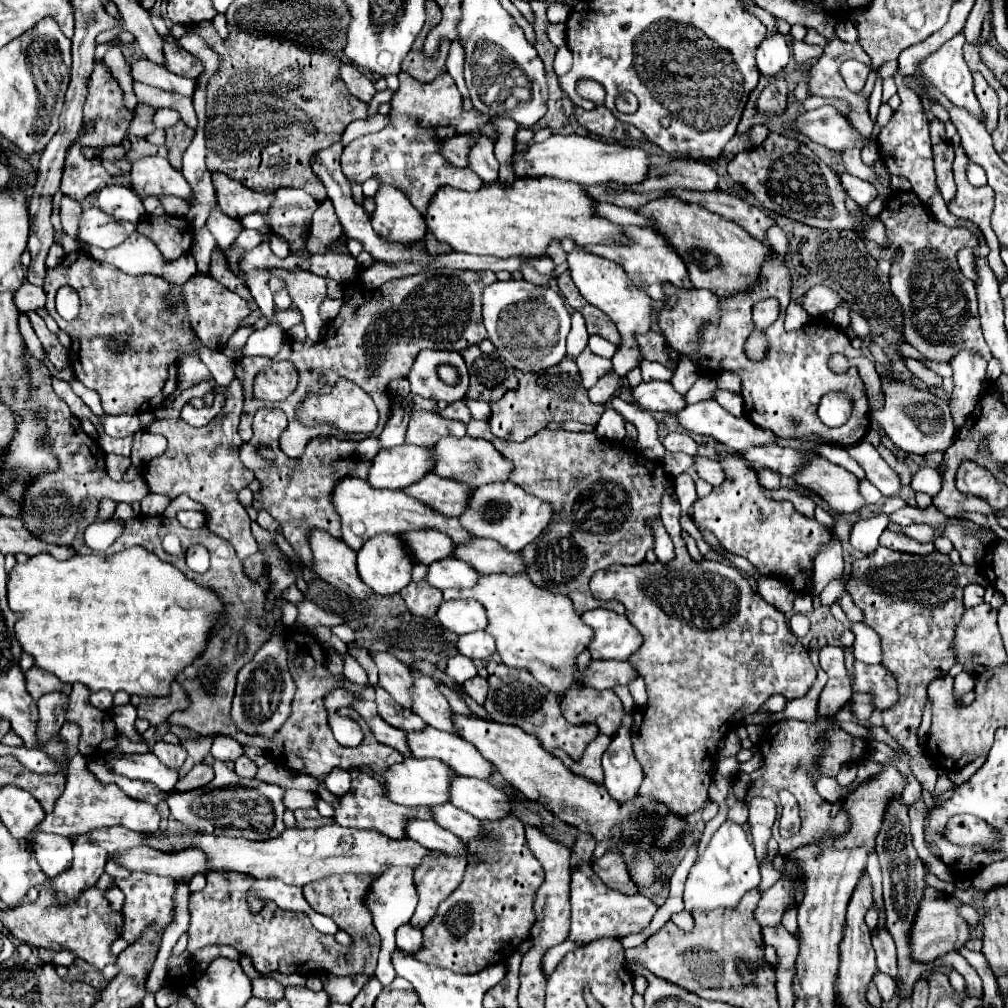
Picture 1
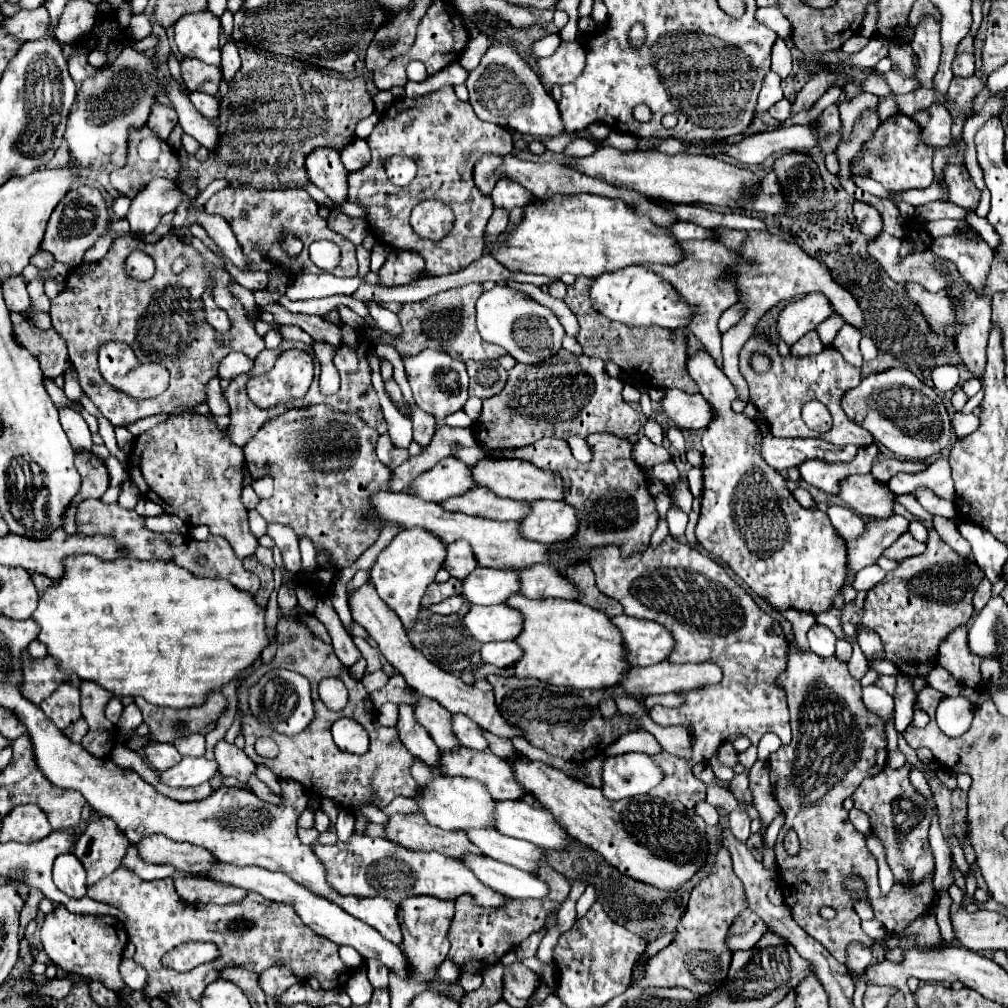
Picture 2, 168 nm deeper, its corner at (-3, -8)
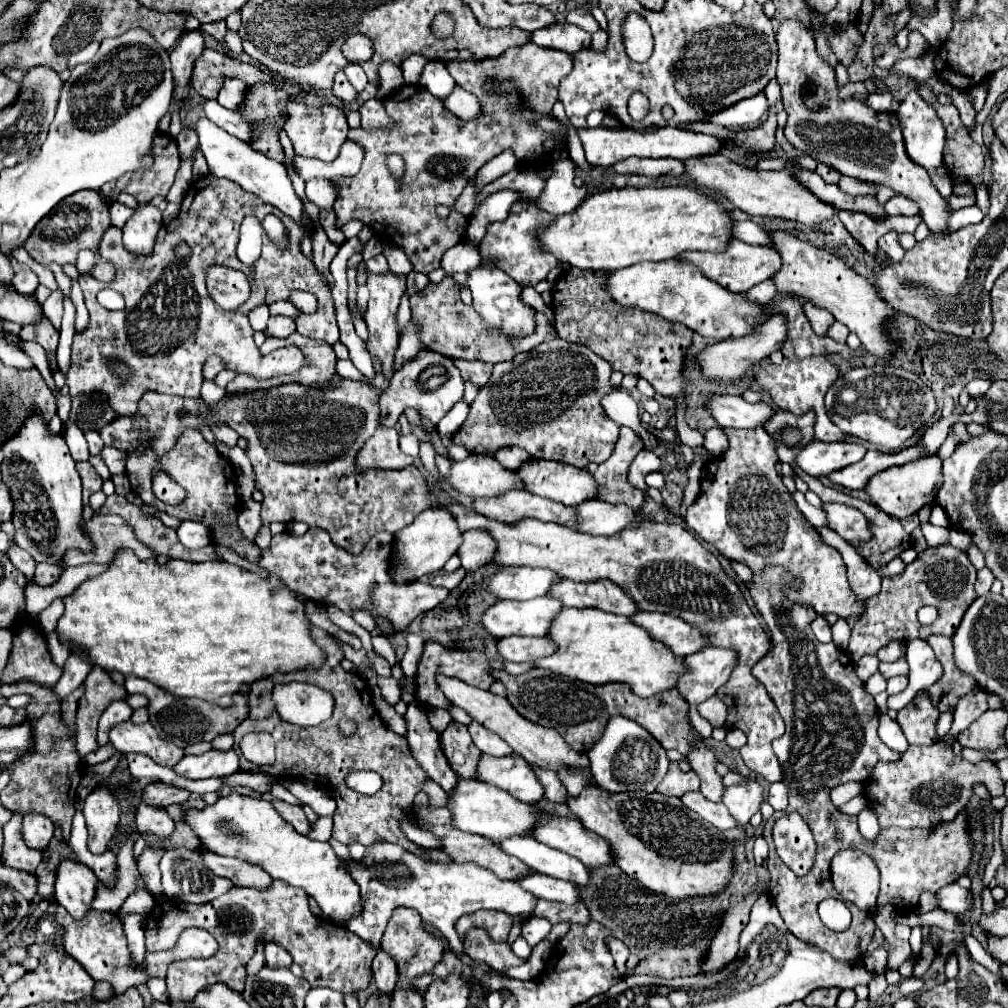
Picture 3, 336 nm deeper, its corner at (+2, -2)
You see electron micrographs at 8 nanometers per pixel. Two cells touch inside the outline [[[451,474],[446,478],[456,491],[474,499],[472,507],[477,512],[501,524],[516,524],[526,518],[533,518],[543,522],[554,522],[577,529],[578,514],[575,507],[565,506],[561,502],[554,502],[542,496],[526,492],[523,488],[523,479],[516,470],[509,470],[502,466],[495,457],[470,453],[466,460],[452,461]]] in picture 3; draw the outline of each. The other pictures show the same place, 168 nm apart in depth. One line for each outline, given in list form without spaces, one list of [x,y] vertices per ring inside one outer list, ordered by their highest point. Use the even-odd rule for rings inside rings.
[[[470,453],[466,460],[452,461],[450,467],[451,474],[446,478],[448,483],[473,499],[524,490],[523,479],[516,470],[505,468],[495,457]]]
[[[516,490],[506,492],[505,495],[488,498],[476,498],[474,512],[501,524],[516,524],[526,518],[533,518],[543,522],[554,522],[577,529],[578,514],[575,507],[565,506],[561,502],[554,502],[542,496]]]

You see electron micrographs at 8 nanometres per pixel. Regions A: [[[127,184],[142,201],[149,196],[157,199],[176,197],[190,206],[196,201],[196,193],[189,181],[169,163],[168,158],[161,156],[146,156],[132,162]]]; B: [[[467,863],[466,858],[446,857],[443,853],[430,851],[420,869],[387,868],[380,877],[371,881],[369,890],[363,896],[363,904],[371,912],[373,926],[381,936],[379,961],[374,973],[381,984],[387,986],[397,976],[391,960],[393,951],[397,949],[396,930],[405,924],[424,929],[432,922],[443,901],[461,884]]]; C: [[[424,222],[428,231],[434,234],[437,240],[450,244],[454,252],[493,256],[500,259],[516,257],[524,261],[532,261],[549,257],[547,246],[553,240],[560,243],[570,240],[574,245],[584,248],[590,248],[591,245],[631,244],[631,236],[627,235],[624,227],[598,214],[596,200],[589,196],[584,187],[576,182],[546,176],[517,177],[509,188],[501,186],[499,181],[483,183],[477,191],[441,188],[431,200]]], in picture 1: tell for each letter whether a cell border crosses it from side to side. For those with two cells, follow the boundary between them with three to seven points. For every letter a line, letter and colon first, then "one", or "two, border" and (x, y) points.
A: one
B: two, border (414, 871), (412, 873), (412, 882), (417, 902), (408, 923)
C: one

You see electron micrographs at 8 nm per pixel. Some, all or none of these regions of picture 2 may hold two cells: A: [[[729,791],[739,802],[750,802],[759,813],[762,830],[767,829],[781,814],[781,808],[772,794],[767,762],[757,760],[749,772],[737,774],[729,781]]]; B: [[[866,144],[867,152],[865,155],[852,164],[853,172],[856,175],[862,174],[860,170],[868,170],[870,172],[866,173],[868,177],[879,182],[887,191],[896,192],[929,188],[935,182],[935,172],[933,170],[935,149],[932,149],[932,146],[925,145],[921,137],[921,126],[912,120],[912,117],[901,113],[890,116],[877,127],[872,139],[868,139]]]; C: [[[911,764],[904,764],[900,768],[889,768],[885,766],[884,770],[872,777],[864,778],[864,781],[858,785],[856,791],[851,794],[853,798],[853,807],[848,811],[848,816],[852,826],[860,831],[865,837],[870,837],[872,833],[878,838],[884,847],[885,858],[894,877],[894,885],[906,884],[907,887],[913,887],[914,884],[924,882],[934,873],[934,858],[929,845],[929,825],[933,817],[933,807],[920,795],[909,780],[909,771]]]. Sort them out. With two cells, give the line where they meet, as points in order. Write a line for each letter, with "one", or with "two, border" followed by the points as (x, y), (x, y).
A: two, border (749, 772), (748, 790), (750, 792), (750, 801)
B: one
C: two, border (852, 807), (860, 809), (865, 813), (870, 829), (873, 832)

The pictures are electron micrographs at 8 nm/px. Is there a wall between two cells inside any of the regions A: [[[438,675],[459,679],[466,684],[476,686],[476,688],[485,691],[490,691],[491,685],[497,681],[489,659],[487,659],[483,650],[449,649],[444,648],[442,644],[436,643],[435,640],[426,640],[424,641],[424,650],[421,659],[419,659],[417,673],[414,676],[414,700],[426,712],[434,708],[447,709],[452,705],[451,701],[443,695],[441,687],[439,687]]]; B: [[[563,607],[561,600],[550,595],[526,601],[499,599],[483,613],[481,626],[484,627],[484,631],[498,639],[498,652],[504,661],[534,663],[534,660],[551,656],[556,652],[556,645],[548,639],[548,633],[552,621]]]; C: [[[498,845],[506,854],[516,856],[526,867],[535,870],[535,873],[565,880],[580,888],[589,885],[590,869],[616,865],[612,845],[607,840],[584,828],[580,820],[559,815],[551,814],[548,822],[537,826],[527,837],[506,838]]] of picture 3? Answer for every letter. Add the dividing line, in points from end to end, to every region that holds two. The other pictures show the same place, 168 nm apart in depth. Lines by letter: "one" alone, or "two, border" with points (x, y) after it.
A: one
B: two, border (547, 636), (506, 635), (498, 639)
C: two, border (530, 834), (537, 840), (576, 857), (585, 866), (590, 868)

